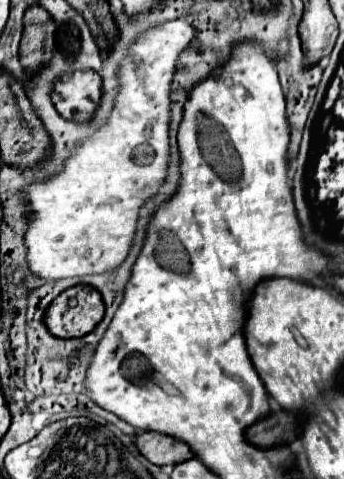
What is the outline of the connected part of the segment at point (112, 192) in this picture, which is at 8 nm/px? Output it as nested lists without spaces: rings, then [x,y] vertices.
[[[180,18],[166,22],[164,26],[150,30],[150,34],[140,38],[132,46],[128,58],[124,58],[120,64],[120,94],[108,122],[92,138],[84,140],[84,144],[76,148],[58,176],[24,188],[24,196],[30,200],[30,210],[34,214],[26,232],[26,246],[28,264],[36,276],[44,280],[60,280],[72,276],[106,274],[118,270],[120,264],[128,258],[136,236],[140,208],[158,192],[168,176],[172,80],[176,74],[176,60],[184,50],[188,50],[194,36],[196,28]]]

